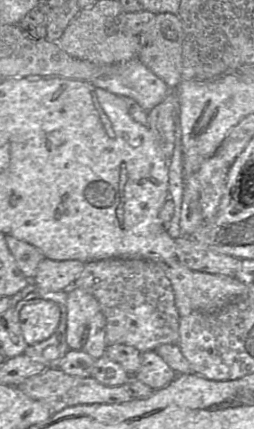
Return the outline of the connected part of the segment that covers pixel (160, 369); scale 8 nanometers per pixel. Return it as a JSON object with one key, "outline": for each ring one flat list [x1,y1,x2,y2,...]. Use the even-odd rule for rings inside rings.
{"outline":[[151,350,142,353,140,368,134,376,153,390,157,390,173,381,177,373,155,350]]}

